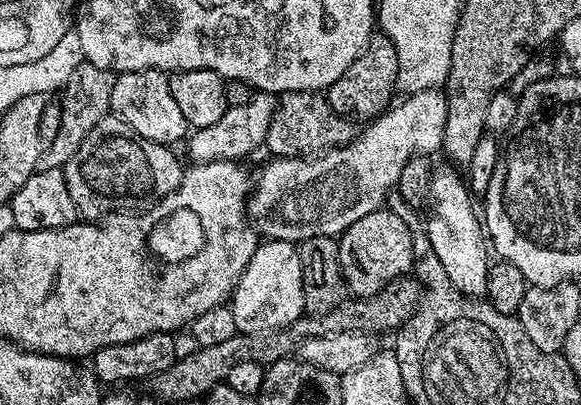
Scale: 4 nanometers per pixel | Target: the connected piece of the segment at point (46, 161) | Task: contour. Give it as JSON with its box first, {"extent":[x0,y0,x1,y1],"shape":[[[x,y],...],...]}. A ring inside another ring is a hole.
{"extent":[38,61,114,171],"shape":[[[84,61],[77,66],[75,73],[71,73],[71,77],[65,82],[63,88],[65,96],[60,96],[59,99],[61,120],[59,129],[55,133],[55,141],[51,145],[51,149],[47,149],[47,153],[43,153],[43,157],[39,157],[38,171],[56,167],[64,168],[65,163],[71,161],[71,157],[75,157],[79,145],[83,145],[83,137],[87,137],[87,133],[91,133],[91,129],[95,129],[95,125],[99,125],[103,116],[110,114],[109,106],[111,105],[114,78],[114,72],[99,69]]]}

